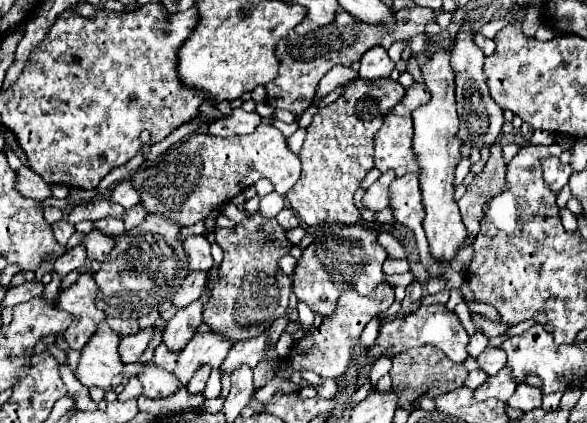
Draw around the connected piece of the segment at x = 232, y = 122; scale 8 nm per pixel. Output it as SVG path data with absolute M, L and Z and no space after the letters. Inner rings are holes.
M236 108L232 116L220 118L208 126L210 134L222 134L222 136L234 136L234 134L250 134L260 124L260 116L256 112L246 112L242 108Z

